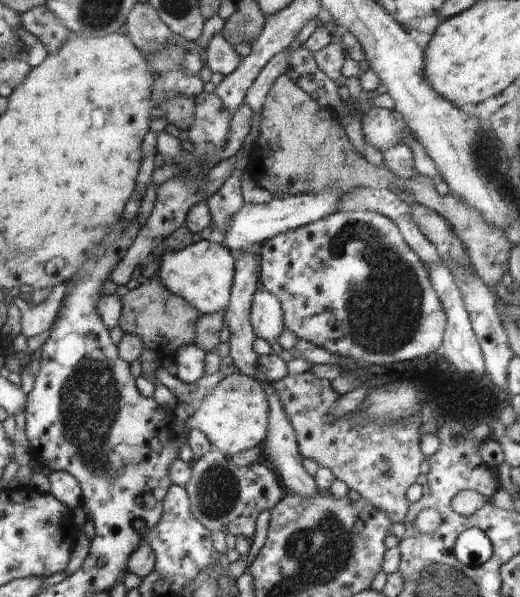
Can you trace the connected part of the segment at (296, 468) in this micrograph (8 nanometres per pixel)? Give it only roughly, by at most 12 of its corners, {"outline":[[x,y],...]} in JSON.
{"outline":[[272,384],[264,461],[303,498],[321,495]]}

